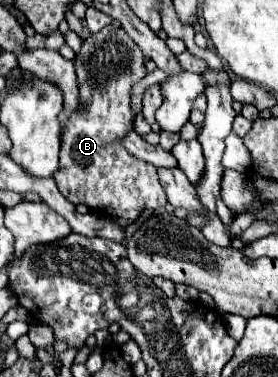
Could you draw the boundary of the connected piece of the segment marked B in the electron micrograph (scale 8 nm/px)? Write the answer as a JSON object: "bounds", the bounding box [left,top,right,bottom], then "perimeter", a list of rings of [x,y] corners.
{"bounds":[53,25,167,221],"perimeter":[[[109,25],[83,39],[73,63],[79,83],[79,105],[83,109],[81,113],[71,113],[63,127],[59,169],[53,175],[57,189],[69,203],[85,203],[93,213],[107,217],[135,221],[147,209],[161,211],[167,197],[157,179],[157,167],[129,155],[121,145],[121,139],[133,129],[131,87],[147,75],[141,49],[121,27]]]}

